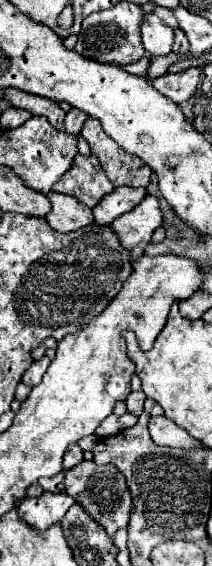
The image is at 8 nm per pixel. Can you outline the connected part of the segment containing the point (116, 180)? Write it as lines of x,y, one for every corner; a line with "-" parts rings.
89,118
83,124
81,136
89,142
91,152
99,158
105,174
115,186
147,186
151,168
123,148
113,146
113,140
103,132
97,118

